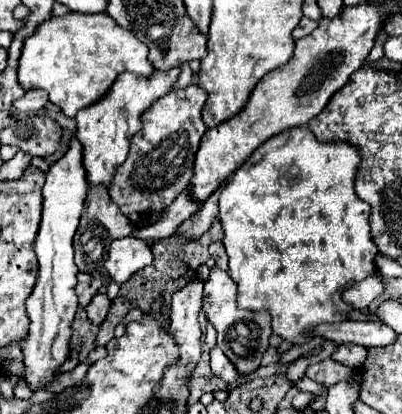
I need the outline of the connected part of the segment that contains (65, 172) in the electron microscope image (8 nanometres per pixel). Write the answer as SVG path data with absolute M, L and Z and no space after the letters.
M72 135L70 149L56 163L50 165L42 189L44 195L42 223L34 243L34 251L38 255L38 277L34 291L26 299L30 333L22 341L24 365L26 365L24 379L34 391L42 389L48 381L54 379L56 369L68 359L70 353L70 337L72 337L70 325L74 321L78 307L78 297L74 293L74 287L78 283L76 281L78 267L74 265L72 237L78 229L86 191L88 191L88 183L86 183L86 173L82 171L82 143L78 143L78 137Z

